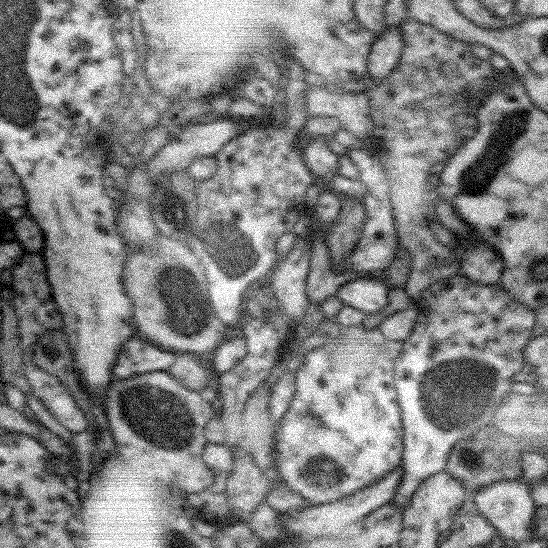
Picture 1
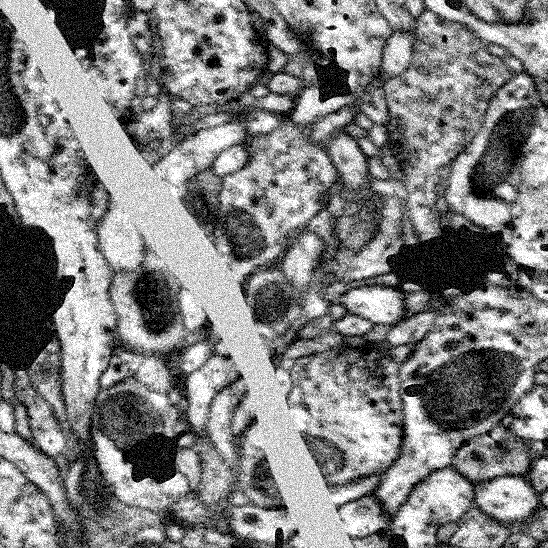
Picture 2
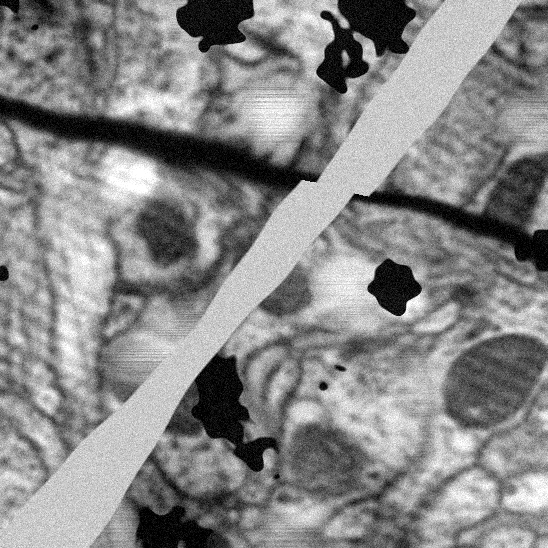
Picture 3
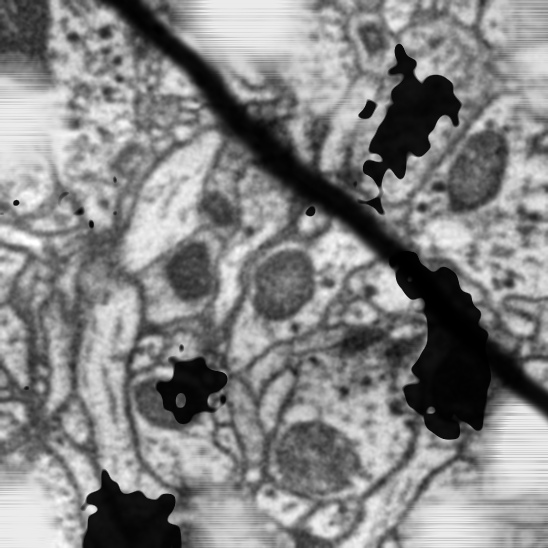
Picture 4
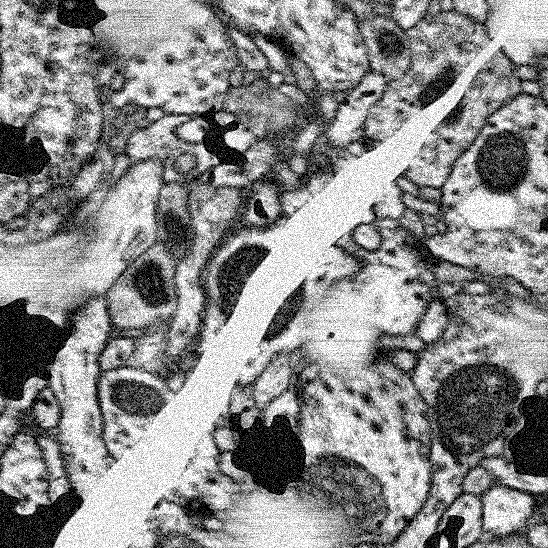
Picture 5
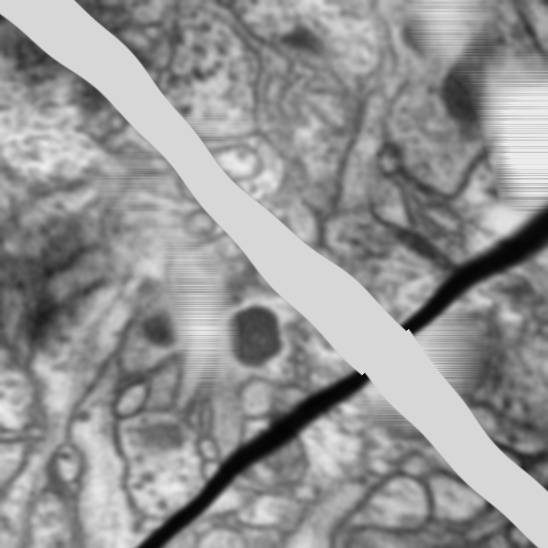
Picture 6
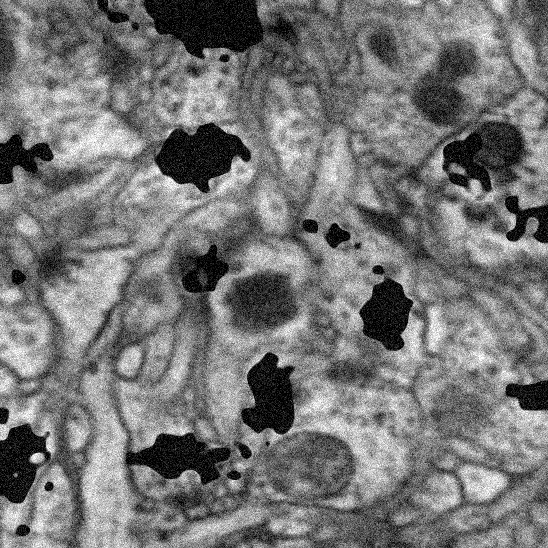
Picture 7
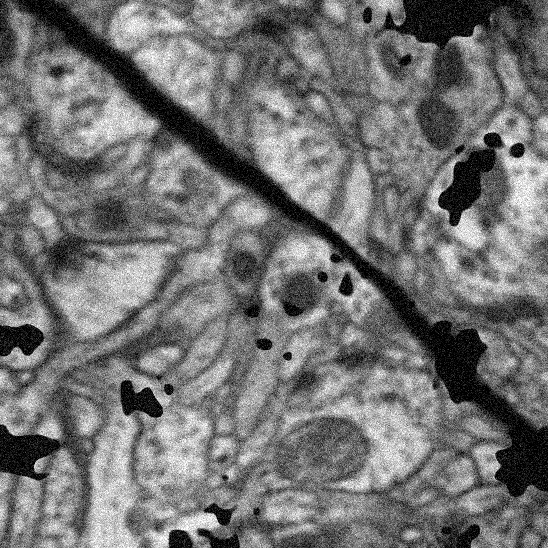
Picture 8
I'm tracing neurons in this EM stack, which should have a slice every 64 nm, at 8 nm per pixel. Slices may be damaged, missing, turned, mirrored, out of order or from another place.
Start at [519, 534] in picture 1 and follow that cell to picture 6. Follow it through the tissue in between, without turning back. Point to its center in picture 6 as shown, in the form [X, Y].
[456, 500]

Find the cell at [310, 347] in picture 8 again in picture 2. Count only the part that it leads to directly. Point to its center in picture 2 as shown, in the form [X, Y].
[222, 408]

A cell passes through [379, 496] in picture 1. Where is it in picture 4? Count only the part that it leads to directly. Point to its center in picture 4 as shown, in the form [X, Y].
[288, 510]

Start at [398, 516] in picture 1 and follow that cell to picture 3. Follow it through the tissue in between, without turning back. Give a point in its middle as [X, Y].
[356, 523]

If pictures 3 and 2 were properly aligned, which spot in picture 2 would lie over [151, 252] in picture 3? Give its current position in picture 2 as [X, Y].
[144, 320]

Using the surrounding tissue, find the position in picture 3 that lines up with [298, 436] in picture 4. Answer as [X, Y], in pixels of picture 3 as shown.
[307, 436]

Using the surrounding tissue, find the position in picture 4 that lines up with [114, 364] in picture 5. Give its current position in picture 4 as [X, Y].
[145, 366]

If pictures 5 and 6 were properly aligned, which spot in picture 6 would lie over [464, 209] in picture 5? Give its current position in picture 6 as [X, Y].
[483, 224]

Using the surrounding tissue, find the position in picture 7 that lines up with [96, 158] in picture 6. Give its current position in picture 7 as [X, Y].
[116, 140]

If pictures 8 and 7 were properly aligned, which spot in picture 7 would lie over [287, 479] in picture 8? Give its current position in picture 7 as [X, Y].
[282, 492]

